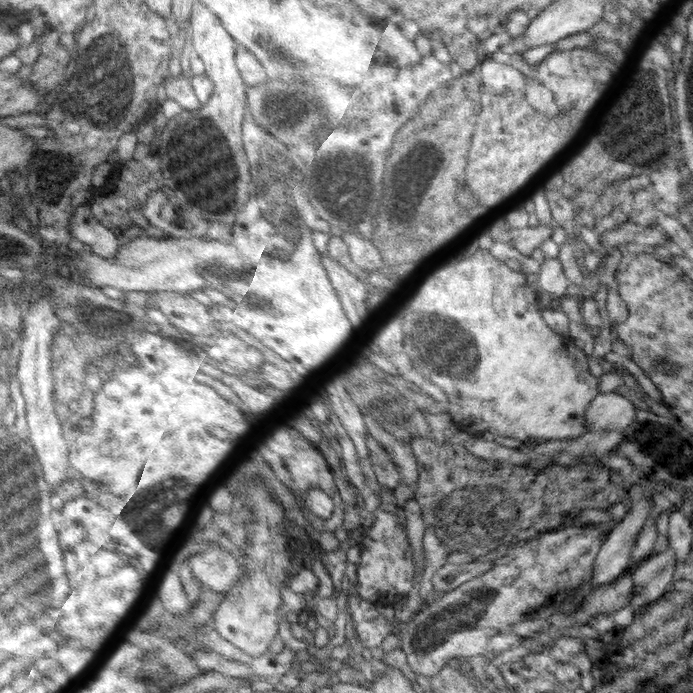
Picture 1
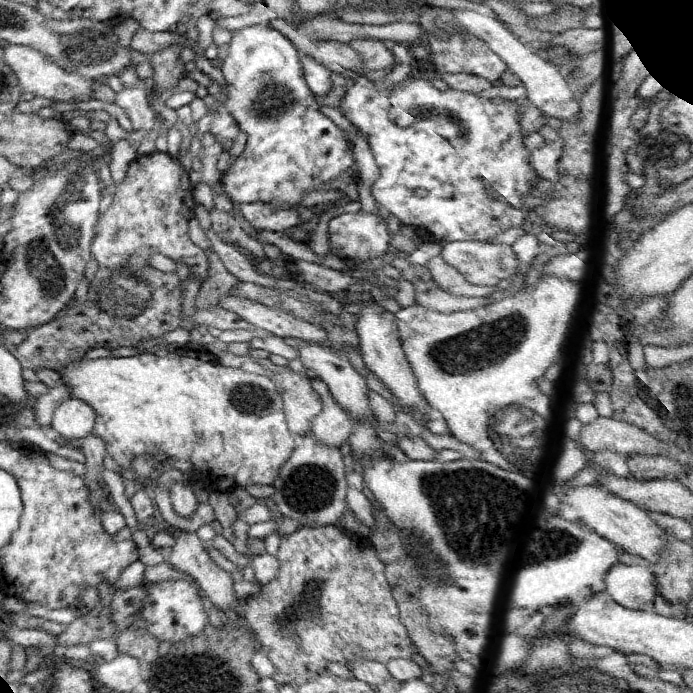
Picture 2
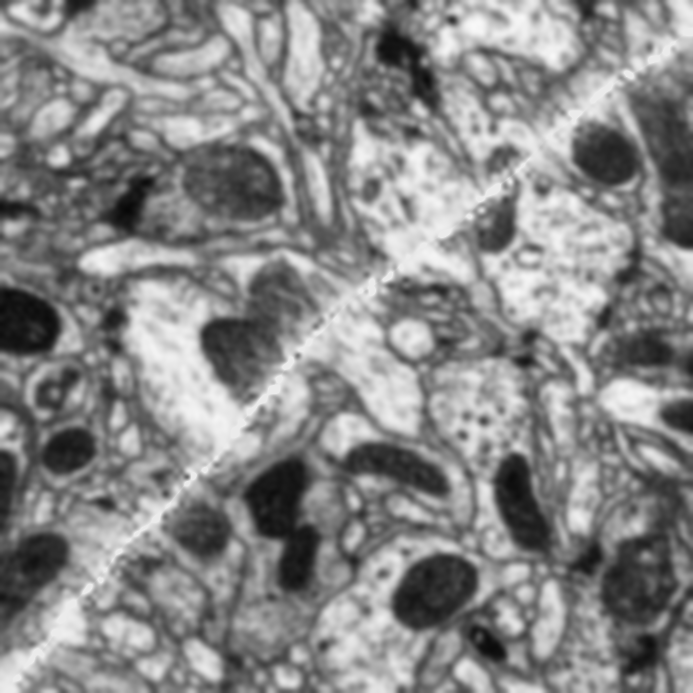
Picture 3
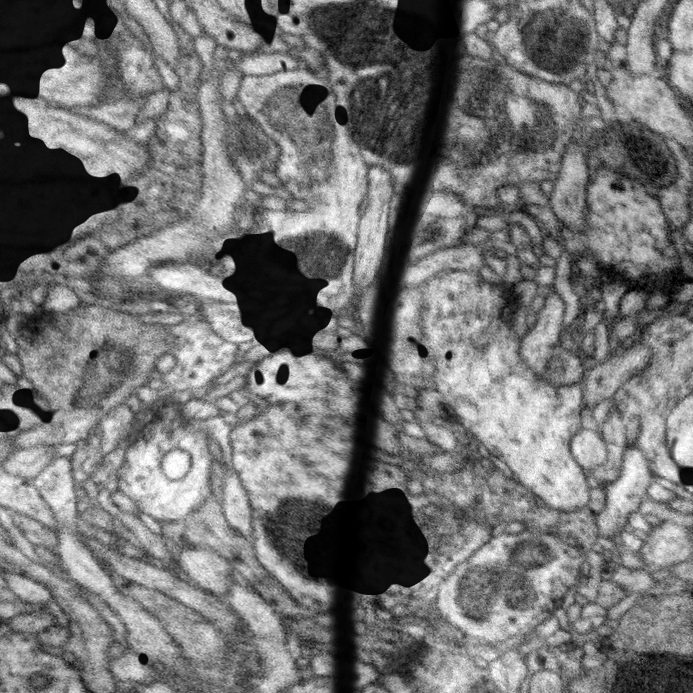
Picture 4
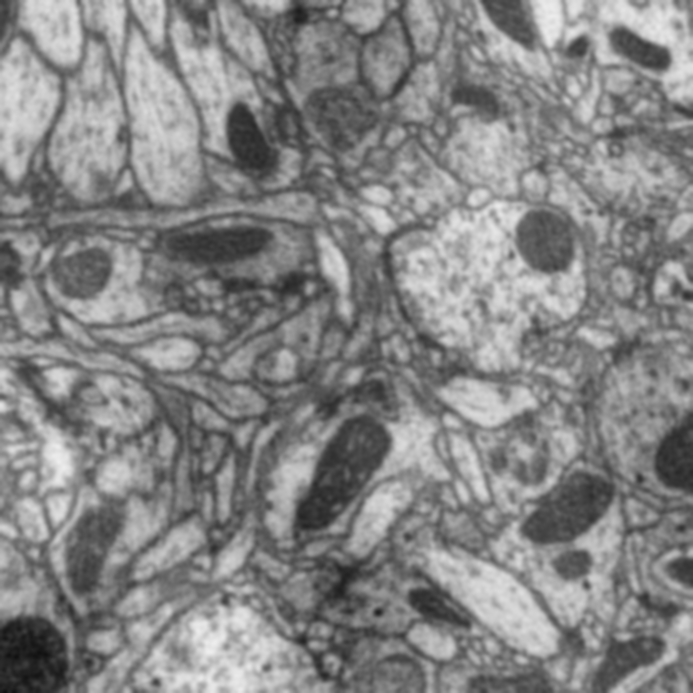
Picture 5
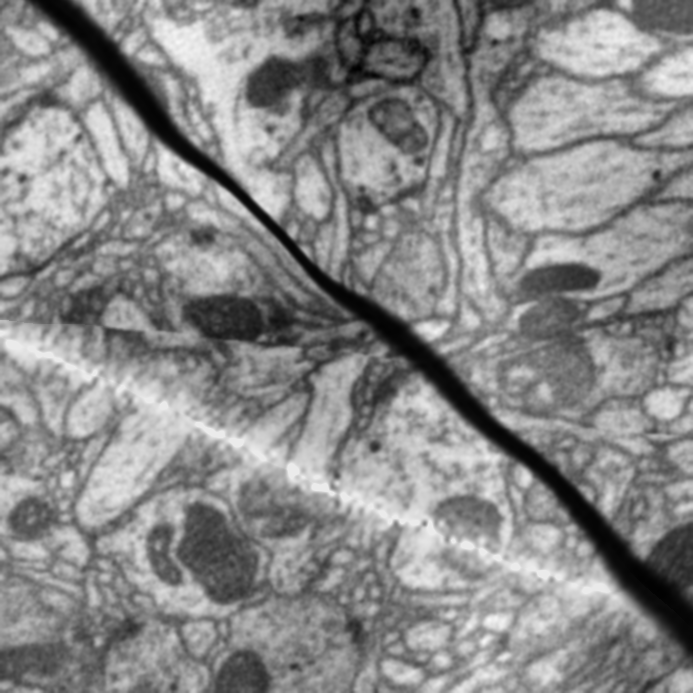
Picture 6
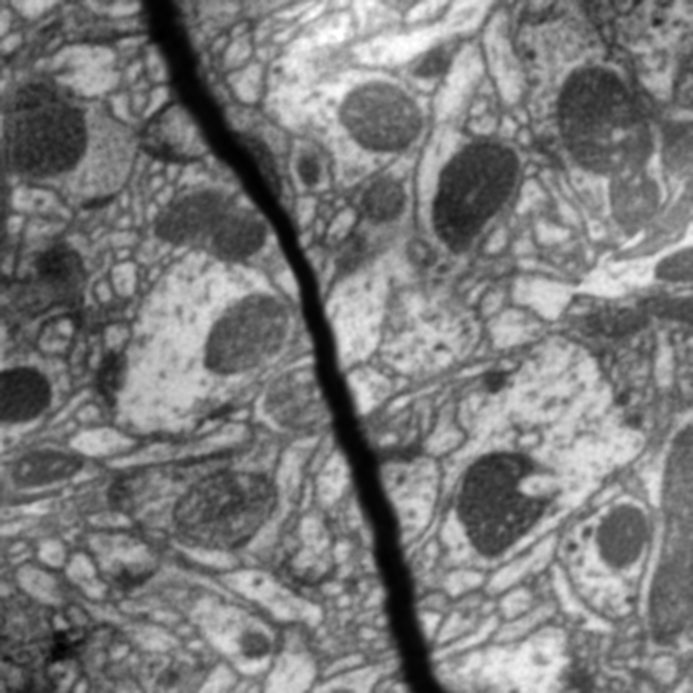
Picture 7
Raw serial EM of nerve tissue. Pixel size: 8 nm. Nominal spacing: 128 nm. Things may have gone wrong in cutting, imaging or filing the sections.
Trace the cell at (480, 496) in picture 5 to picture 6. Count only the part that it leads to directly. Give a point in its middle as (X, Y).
(273, 424)

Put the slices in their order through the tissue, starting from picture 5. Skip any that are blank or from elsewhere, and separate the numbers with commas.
5, 6, 4, 2, 1, 7, 3

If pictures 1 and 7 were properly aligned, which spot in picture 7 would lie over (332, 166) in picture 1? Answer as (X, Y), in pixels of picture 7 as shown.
(320, 143)

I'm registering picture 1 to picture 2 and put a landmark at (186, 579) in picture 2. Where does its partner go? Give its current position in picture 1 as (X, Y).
(583, 220)

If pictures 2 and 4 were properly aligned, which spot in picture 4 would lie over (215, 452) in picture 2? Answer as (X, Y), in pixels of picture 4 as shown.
(497, 322)

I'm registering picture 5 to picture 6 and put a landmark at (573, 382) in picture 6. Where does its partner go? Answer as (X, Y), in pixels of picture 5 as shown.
(349, 92)

